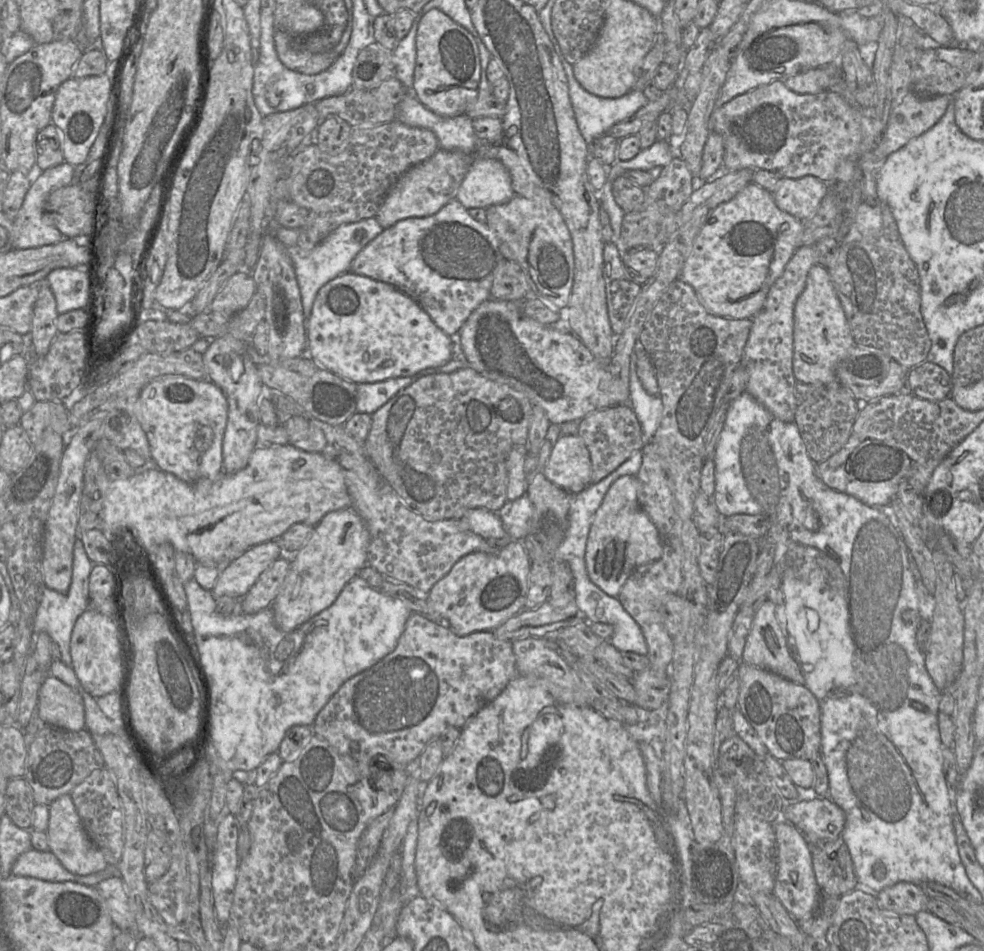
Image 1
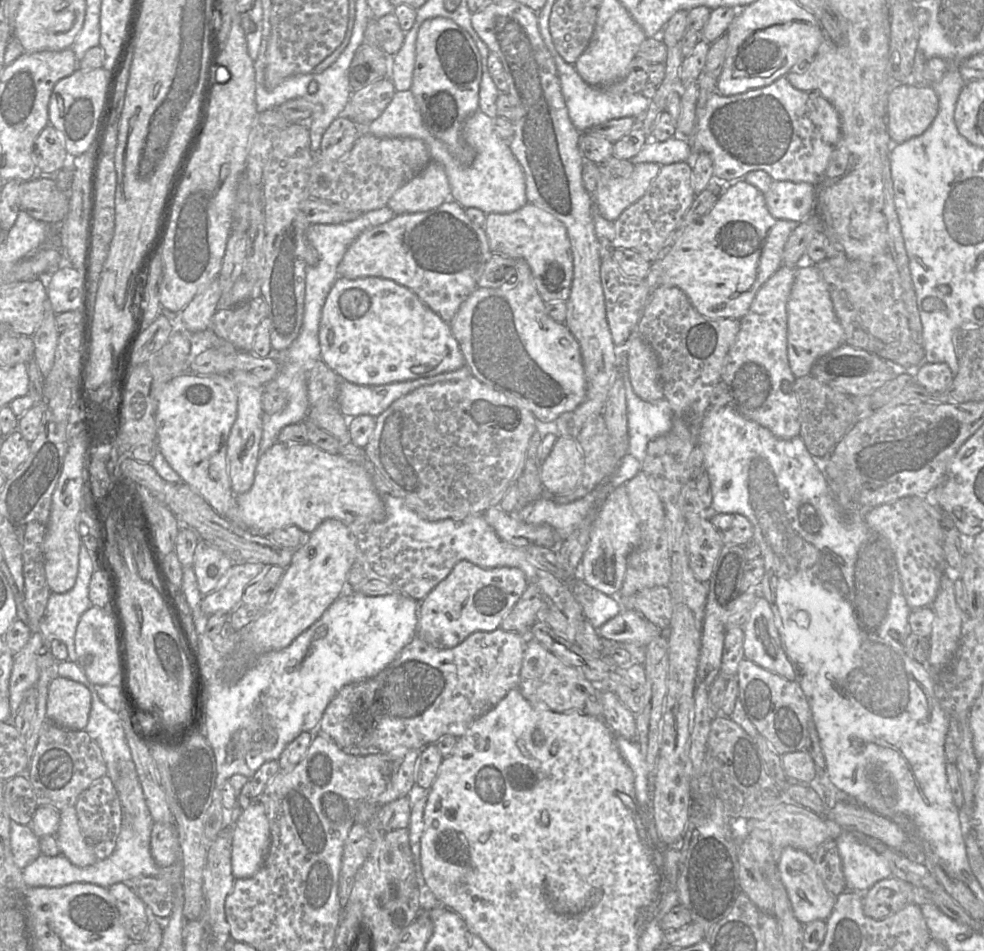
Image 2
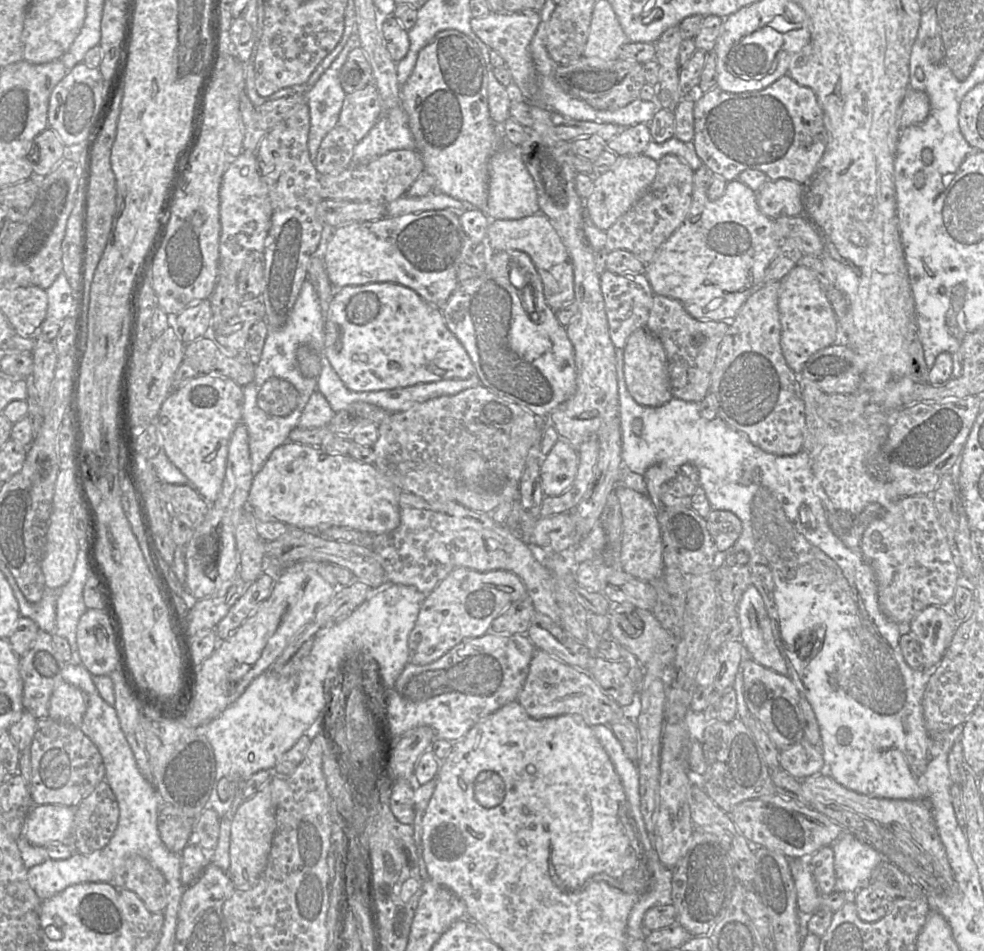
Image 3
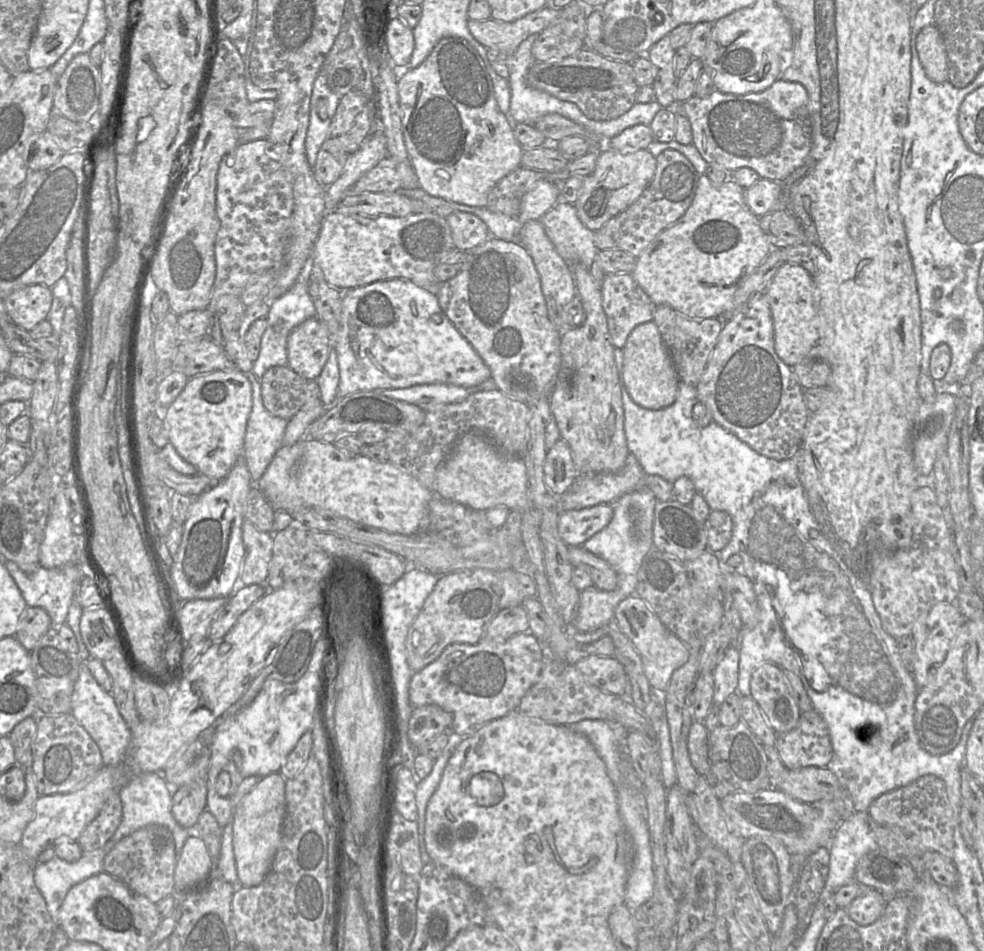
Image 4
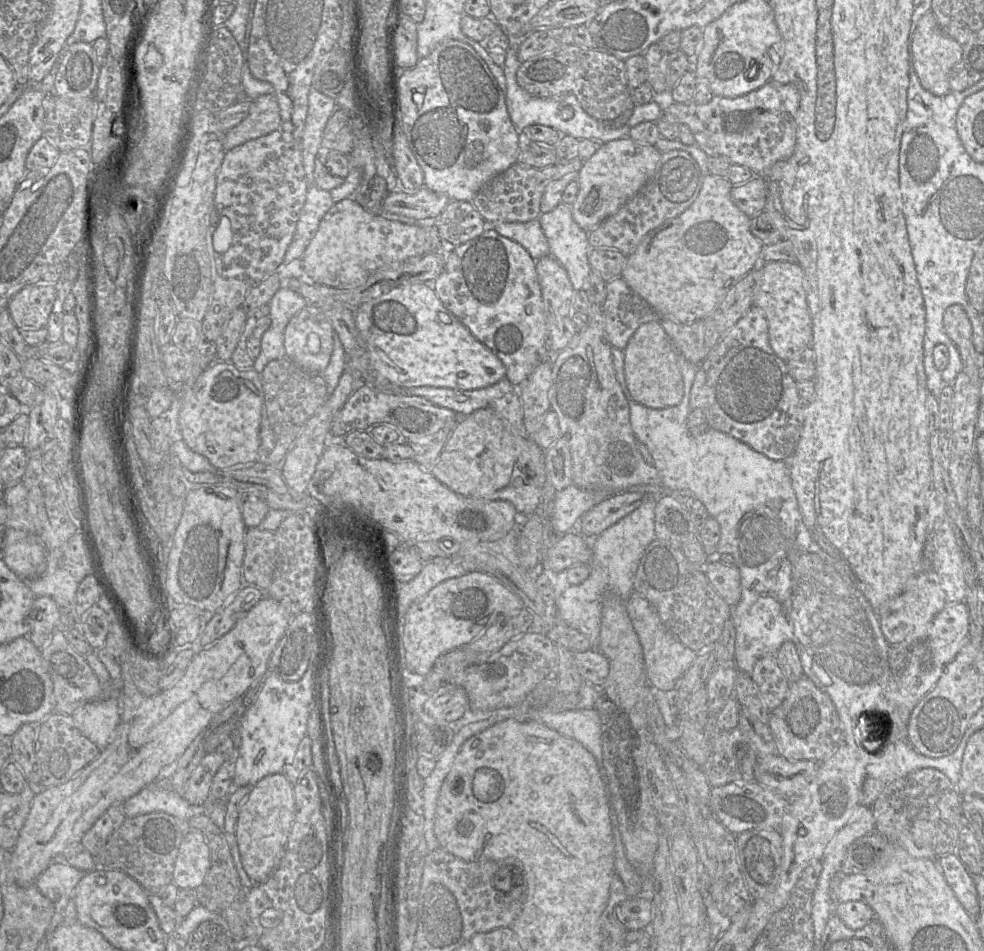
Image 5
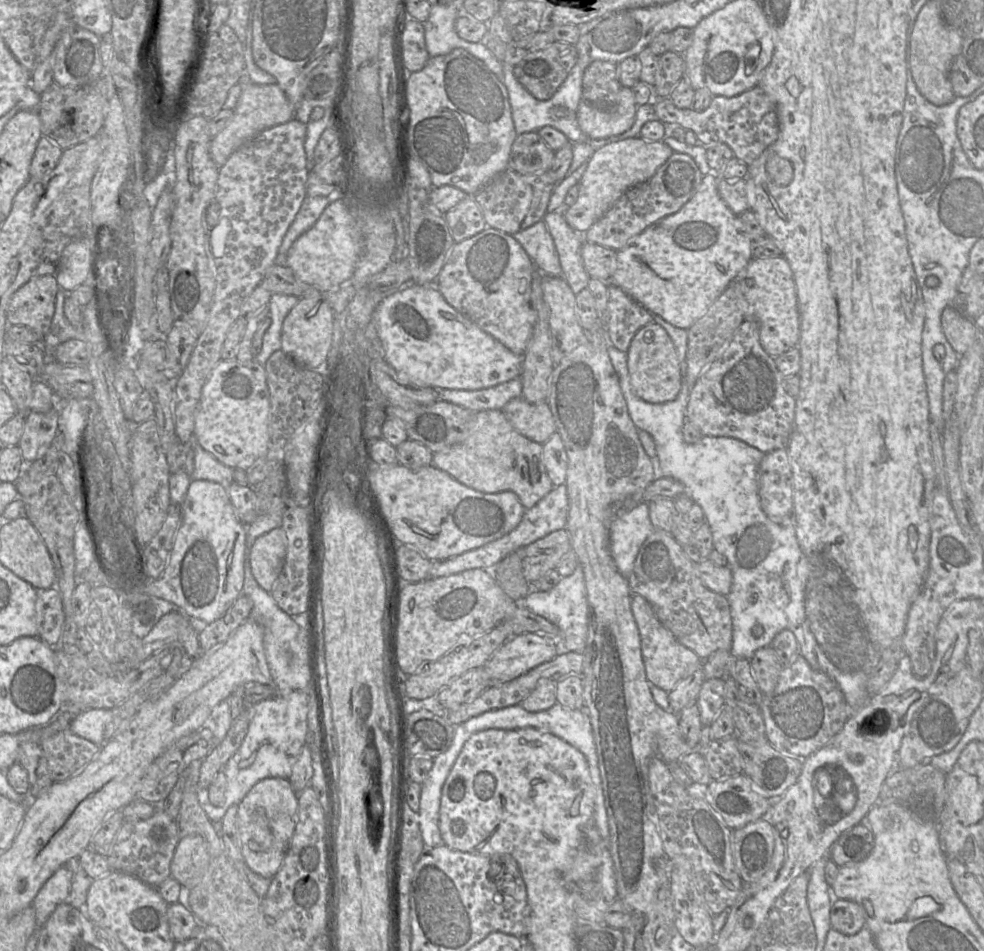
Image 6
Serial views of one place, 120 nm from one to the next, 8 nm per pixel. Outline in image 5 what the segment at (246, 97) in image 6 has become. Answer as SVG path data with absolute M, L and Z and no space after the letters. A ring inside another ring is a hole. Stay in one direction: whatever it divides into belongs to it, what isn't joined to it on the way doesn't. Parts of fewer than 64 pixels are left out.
M275 93L261 95L251 101L248 116L226 132L223 147L225 151L229 151L247 141L269 134L280 129L280 122Z

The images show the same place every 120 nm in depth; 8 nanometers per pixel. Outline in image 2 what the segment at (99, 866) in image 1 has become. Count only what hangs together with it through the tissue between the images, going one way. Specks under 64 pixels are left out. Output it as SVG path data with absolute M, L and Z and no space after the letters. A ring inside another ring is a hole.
M67 807L59 812L60 822L55 838L60 855L63 855L78 867L87 867L94 864L97 858L84 840L75 808Z

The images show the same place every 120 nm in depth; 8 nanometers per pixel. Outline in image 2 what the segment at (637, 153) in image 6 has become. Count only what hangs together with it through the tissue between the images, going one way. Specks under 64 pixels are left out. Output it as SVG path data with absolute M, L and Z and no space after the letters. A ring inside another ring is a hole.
M652 162L634 164L629 177L614 177L607 183L598 183L595 192L591 194L600 215L615 222L626 208L647 192L660 168L660 165Z

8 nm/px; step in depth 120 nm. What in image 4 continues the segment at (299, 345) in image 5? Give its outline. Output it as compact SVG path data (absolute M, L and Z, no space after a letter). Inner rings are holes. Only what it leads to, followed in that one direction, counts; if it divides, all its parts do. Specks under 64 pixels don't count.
M318 316L295 327L287 340L288 366L305 379L317 380L330 354L331 336Z

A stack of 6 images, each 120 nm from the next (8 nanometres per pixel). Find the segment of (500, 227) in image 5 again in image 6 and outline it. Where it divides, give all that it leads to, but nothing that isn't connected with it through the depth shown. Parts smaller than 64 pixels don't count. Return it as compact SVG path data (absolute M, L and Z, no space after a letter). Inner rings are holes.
M543 220L512 235L524 248L543 275L562 276L554 240Z

